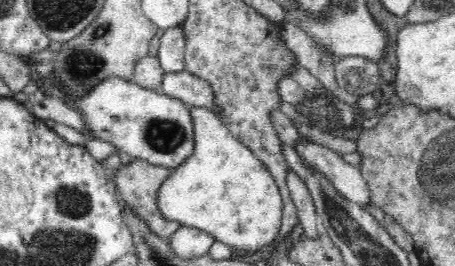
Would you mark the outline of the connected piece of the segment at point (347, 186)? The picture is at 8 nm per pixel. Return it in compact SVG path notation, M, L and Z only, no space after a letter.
M309 139L299 140L293 149L299 153L307 167L325 175L327 181L331 181L333 187L344 197L362 207L369 204L371 191L359 166L351 165L343 160L340 154Z

